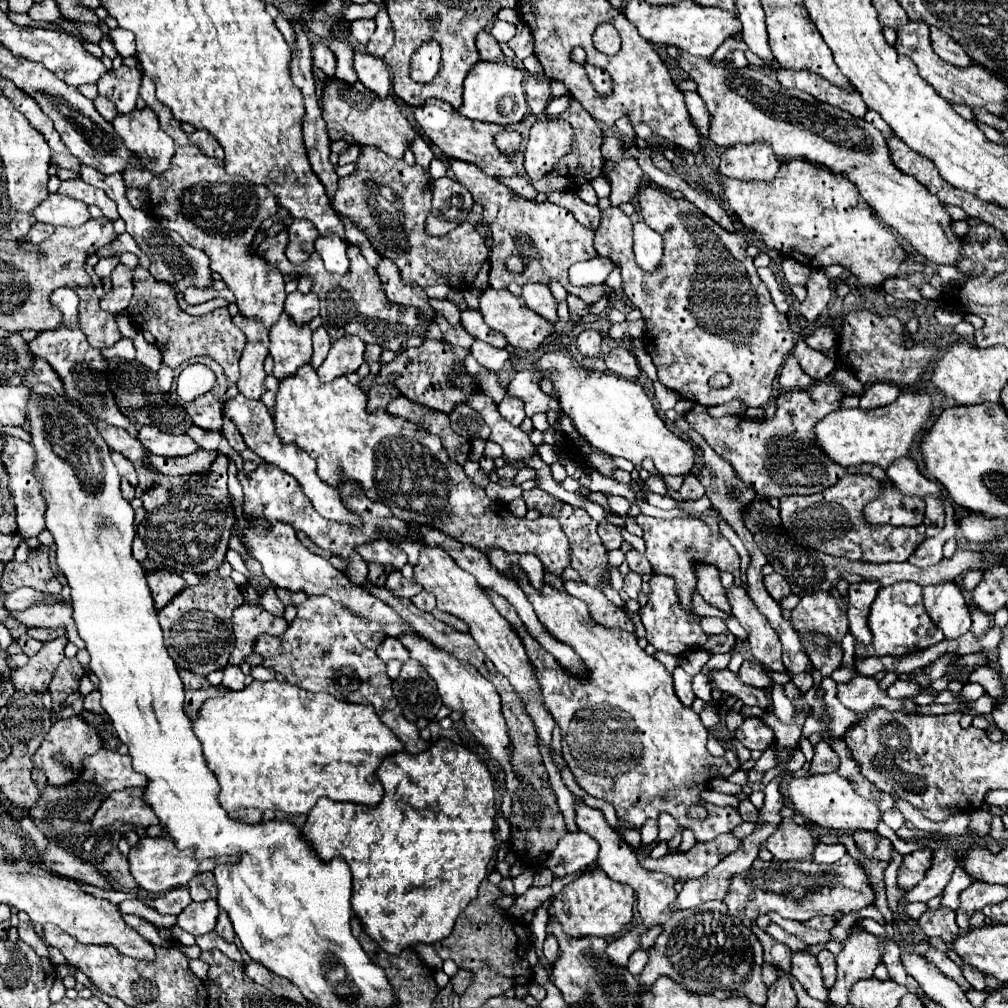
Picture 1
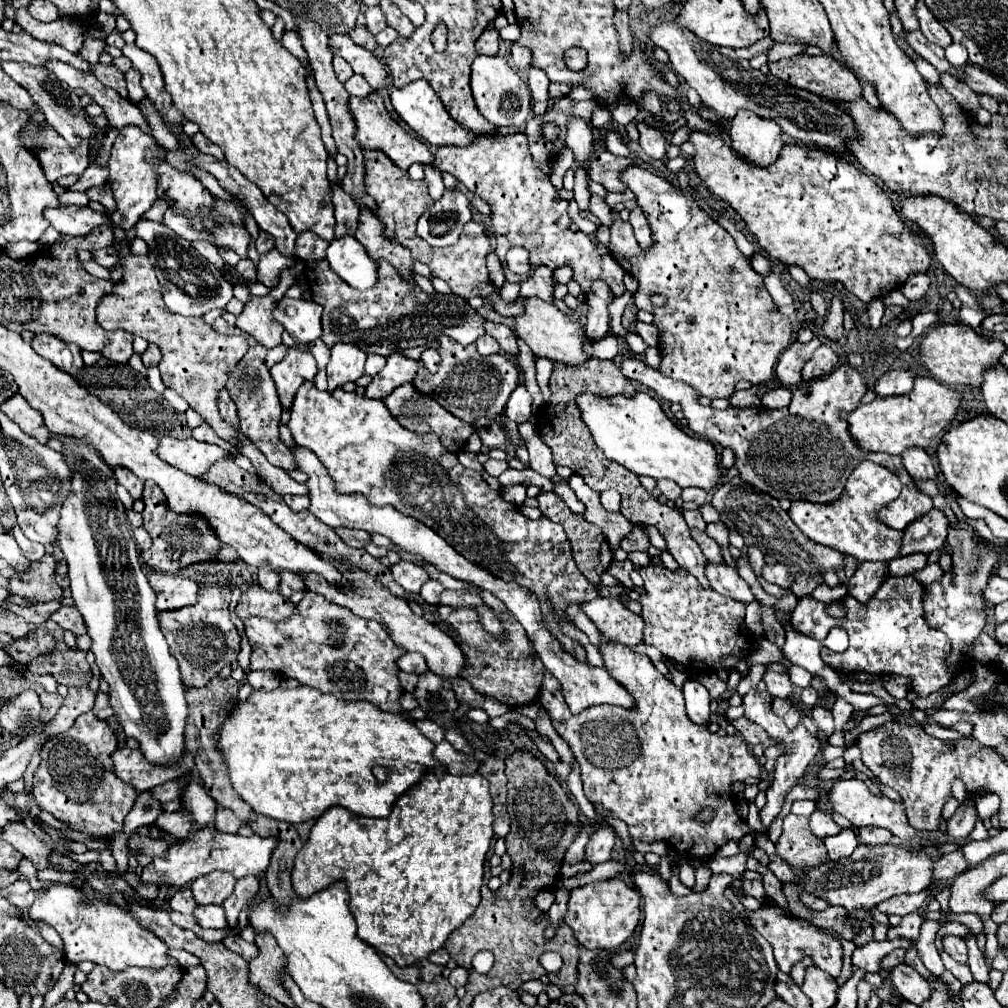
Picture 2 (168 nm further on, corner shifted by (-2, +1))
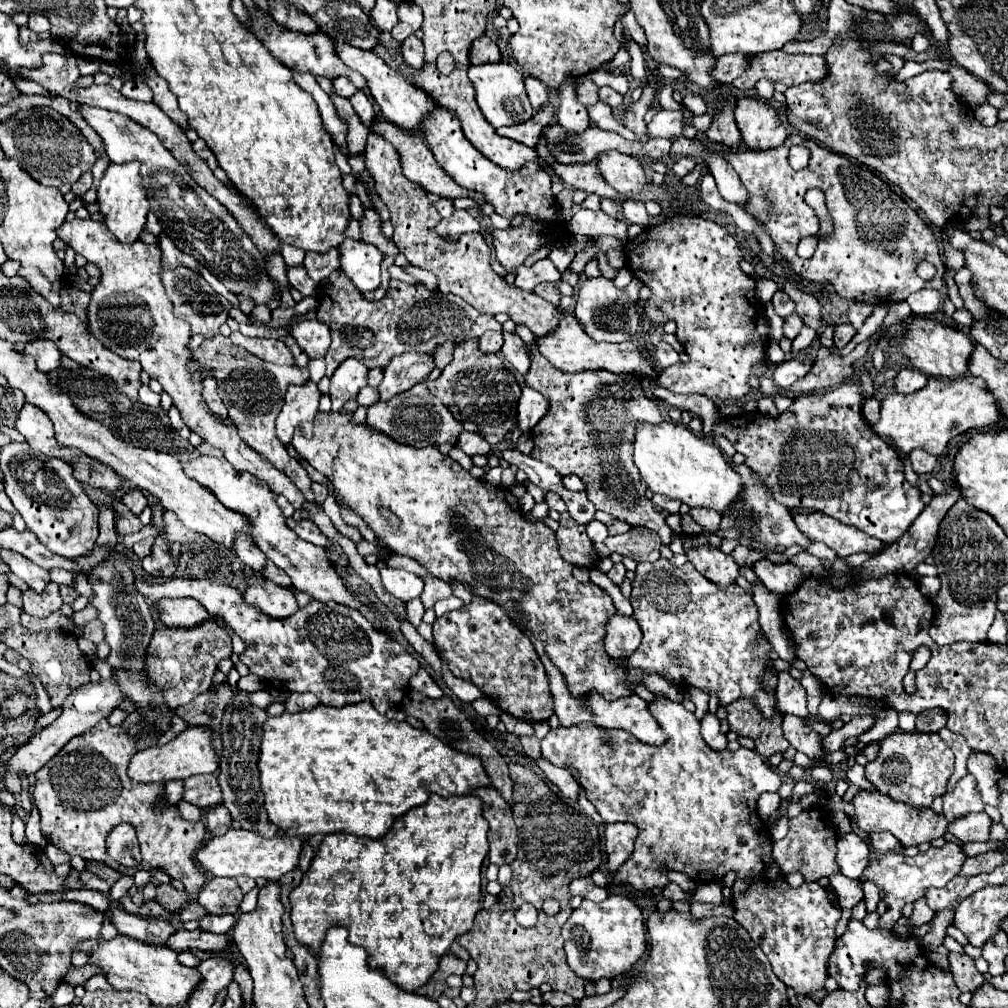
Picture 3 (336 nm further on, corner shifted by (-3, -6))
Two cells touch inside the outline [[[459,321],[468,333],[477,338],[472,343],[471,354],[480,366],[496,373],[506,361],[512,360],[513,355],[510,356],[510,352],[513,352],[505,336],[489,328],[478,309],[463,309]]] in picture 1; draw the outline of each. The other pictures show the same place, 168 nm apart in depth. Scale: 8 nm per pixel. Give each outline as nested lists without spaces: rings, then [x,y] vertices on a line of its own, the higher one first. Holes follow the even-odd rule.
[[[470,307],[463,309],[459,321],[468,333],[475,336],[478,340],[490,344],[493,348],[509,348],[509,342],[505,340],[505,336],[501,335],[500,332],[493,331],[492,328],[489,328],[478,309],[474,310]]]
[[[478,339],[474,340],[471,347],[471,354],[479,365],[494,373],[498,372],[506,361],[512,360],[513,355],[510,356],[510,352],[513,353],[510,348],[493,348],[490,344]]]

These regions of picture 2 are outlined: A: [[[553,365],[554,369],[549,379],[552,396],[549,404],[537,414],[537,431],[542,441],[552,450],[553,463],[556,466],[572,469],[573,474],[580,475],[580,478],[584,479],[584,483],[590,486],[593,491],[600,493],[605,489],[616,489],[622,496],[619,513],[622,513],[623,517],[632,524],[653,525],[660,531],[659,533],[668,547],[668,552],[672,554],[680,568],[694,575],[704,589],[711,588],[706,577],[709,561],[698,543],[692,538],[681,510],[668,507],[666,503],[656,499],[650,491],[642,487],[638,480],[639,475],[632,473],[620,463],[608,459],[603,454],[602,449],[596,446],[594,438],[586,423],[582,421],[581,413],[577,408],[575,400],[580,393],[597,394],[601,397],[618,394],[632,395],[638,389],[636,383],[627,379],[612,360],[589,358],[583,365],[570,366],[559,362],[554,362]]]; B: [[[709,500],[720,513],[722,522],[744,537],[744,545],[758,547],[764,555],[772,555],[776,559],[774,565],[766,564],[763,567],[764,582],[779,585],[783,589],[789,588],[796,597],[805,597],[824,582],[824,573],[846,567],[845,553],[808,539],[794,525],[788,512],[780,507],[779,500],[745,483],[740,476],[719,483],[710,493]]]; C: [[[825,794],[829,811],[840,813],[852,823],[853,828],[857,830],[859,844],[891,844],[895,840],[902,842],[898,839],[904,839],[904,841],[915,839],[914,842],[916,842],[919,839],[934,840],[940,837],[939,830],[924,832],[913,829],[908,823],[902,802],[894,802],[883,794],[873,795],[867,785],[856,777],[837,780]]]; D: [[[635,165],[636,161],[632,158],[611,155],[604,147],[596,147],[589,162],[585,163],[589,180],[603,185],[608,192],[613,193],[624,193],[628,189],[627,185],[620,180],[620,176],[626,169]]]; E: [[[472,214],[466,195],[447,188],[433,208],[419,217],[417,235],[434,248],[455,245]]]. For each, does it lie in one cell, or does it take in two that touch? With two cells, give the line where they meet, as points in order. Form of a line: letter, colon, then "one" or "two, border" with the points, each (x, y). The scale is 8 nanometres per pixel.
A: one
B: two, border (776, 563), (783, 564), (792, 577), (789, 588)
C: two, border (856, 829), (864, 825), (880, 826), (885, 828), (894, 840)
D: one
E: one

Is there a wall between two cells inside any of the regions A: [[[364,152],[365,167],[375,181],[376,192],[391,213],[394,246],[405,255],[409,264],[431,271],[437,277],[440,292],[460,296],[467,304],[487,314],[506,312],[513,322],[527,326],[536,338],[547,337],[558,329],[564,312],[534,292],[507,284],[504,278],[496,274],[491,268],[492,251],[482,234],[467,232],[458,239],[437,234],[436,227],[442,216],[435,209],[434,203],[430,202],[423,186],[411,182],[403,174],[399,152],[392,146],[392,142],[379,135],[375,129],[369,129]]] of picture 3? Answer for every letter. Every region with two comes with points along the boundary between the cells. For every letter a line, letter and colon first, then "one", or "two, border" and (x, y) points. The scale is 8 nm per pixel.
A: one

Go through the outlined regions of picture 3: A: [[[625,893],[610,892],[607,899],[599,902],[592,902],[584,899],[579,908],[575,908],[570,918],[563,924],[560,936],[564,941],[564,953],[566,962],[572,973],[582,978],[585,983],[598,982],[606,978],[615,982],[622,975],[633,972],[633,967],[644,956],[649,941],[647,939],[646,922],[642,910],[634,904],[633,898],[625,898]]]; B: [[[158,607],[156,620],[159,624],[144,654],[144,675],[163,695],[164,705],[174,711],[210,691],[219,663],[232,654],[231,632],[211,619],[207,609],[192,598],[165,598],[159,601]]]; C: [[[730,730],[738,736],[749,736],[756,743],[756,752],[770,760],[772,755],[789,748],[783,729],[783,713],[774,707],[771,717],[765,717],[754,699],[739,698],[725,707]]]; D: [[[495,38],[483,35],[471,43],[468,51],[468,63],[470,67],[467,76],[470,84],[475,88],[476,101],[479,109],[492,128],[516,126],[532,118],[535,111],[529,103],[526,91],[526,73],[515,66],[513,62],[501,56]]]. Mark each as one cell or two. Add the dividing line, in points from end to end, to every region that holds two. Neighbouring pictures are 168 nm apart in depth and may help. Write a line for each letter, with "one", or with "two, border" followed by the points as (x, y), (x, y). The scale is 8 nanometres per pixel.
A: one
B: two, border (210, 618), (192, 628), (176, 628), (159, 624)
C: one
D: two, border (504, 59), (497, 62), (470, 65)

